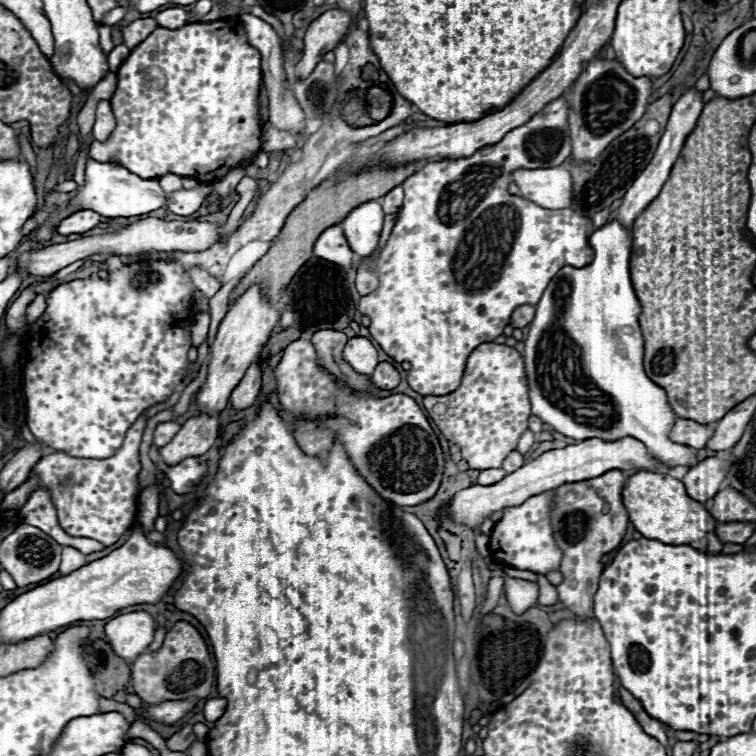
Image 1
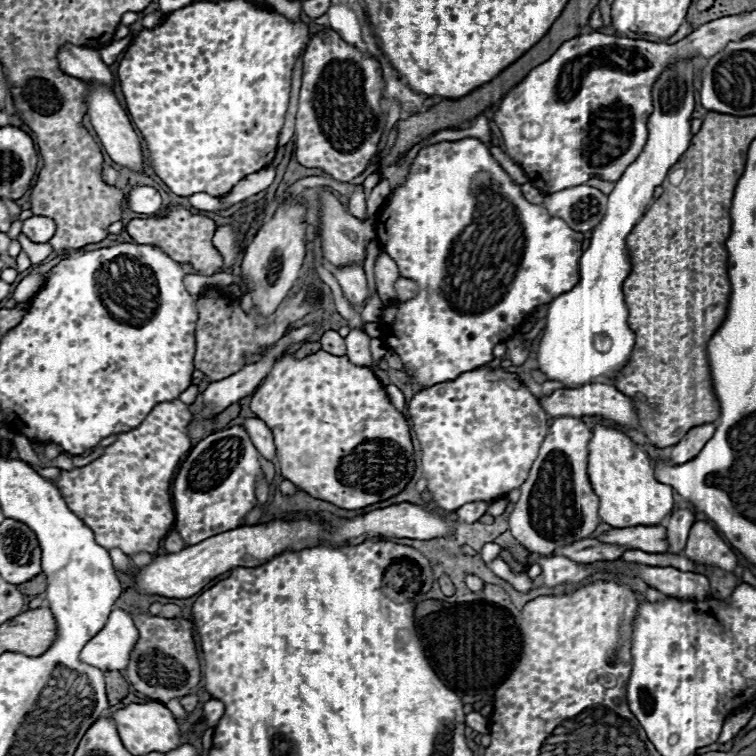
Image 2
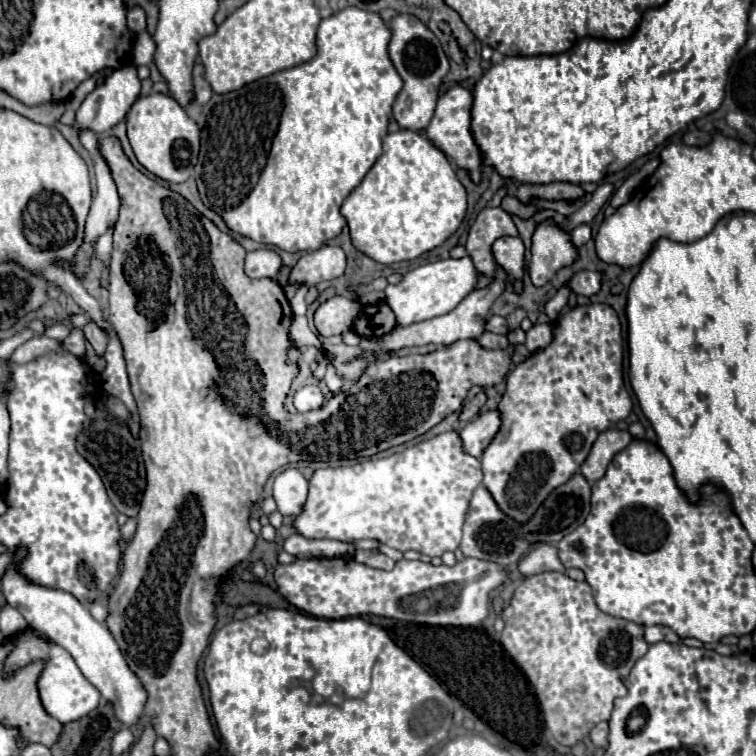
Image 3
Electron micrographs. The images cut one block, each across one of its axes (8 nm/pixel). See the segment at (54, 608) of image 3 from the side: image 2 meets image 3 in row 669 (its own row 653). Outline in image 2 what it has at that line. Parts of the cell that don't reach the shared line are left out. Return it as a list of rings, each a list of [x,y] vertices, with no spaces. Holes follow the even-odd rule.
[[[114,610],[104,628],[82,648],[80,660],[104,672],[128,666],[128,656],[136,644],[136,626],[126,610]]]

